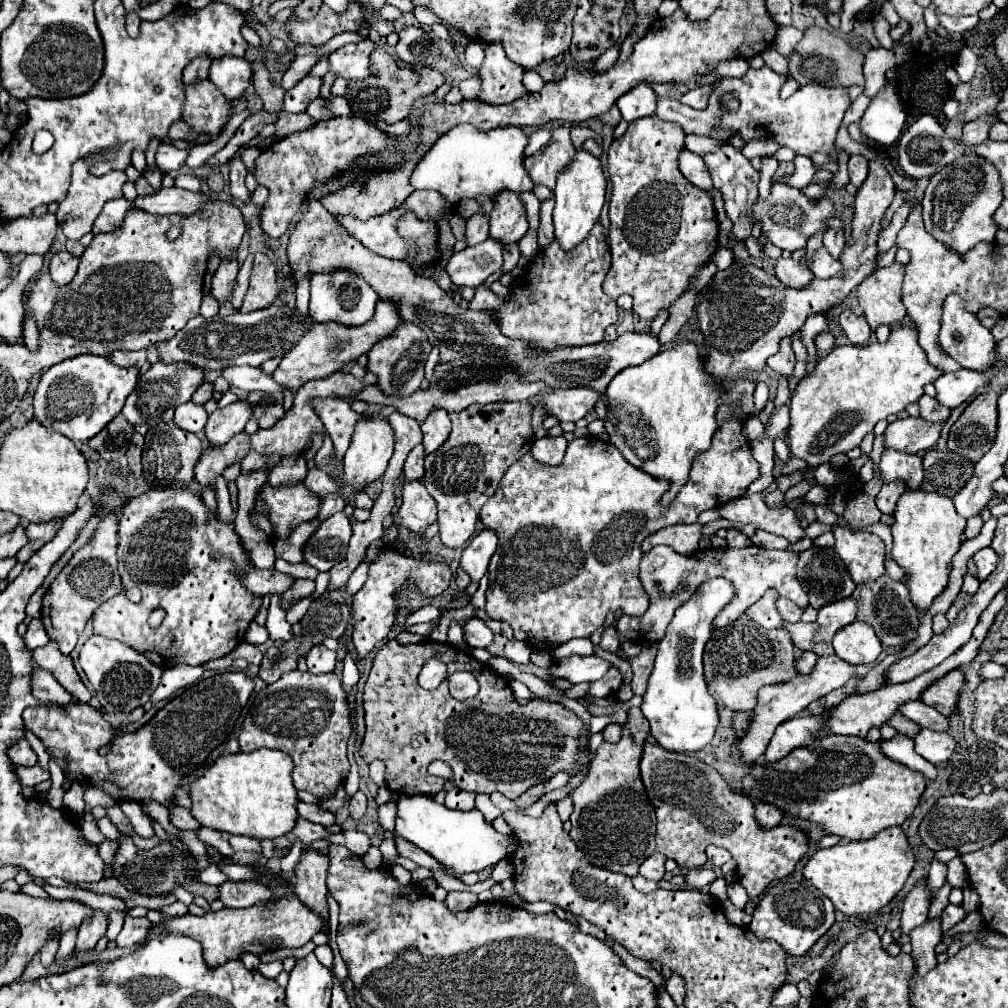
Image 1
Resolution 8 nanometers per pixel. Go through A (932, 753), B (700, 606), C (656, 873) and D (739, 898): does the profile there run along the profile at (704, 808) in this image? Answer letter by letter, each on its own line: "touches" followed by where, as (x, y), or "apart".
A: apart
B: touches (663, 749)
C: touches (661, 853)
D: touches (744, 889)

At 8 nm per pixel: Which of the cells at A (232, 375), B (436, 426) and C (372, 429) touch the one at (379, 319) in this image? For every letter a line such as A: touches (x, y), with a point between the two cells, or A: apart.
A: touches (277, 382)
B: apart
C: apart

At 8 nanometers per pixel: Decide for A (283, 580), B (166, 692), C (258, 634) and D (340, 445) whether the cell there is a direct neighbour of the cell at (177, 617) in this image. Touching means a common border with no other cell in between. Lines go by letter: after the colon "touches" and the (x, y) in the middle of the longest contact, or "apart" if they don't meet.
A: touches (246, 587)
B: touches (182, 663)
C: touches (246, 629)
D: apart

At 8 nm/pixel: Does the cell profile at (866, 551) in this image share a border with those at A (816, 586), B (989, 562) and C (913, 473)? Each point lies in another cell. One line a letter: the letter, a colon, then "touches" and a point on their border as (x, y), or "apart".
A: touches (844, 565)
B: apart
C: apart

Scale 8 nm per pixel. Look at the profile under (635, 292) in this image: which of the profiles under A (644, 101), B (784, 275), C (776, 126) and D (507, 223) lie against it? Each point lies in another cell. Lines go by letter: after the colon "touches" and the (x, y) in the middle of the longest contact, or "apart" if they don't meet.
A: touches (642, 117)
B: apart
C: touches (671, 121)
D: apart

